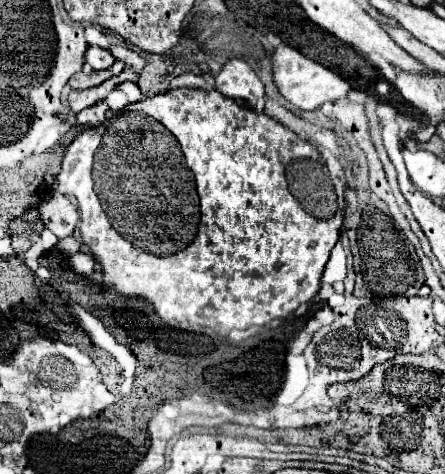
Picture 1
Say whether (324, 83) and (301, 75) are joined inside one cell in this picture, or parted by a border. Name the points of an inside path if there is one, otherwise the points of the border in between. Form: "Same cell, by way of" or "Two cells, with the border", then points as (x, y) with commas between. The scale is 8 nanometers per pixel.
Same cell, by way of (319, 82)

